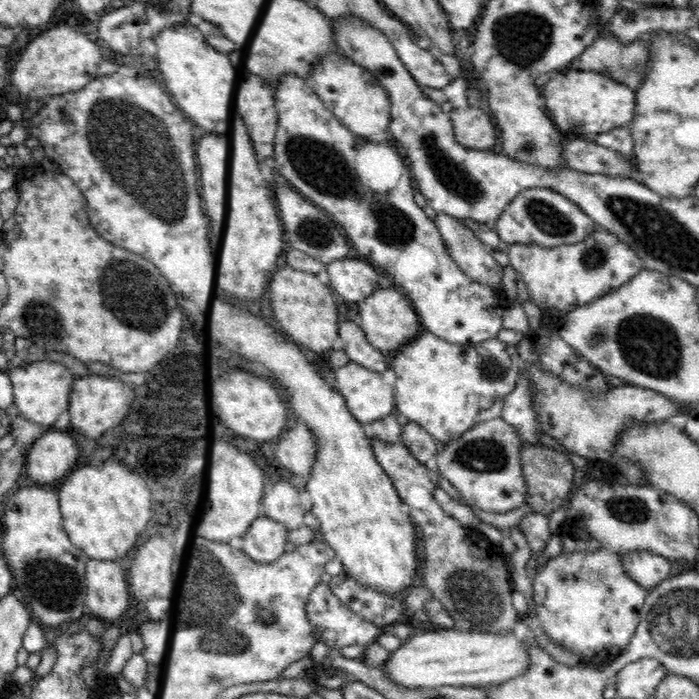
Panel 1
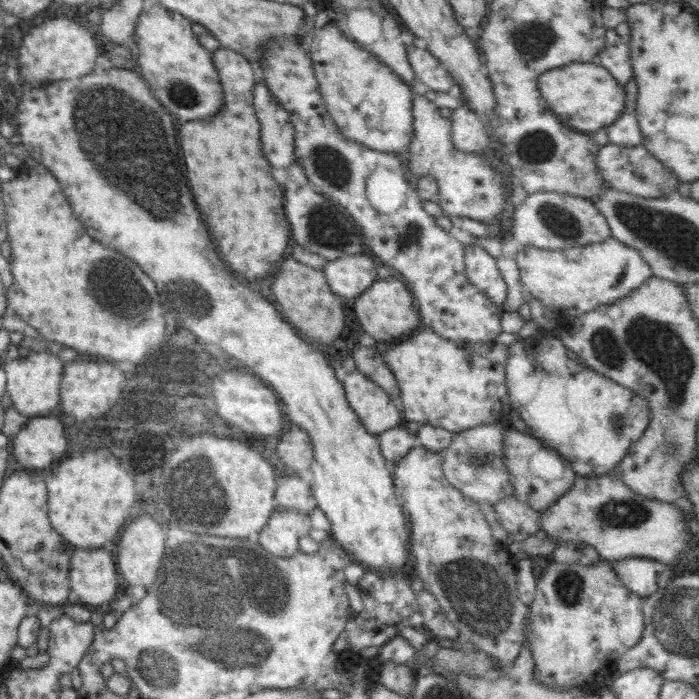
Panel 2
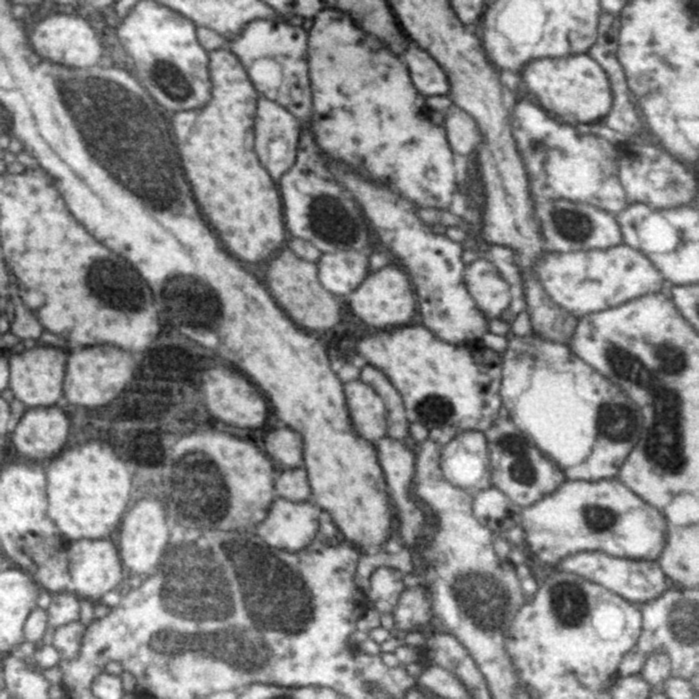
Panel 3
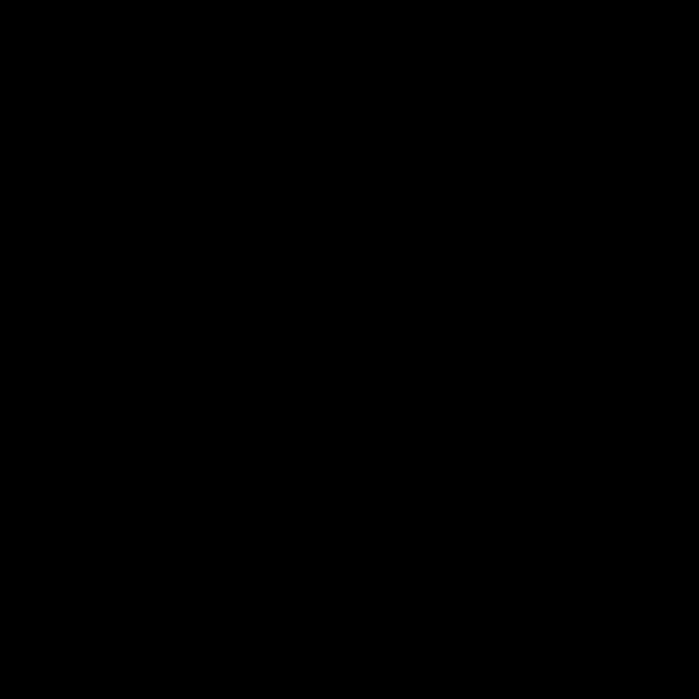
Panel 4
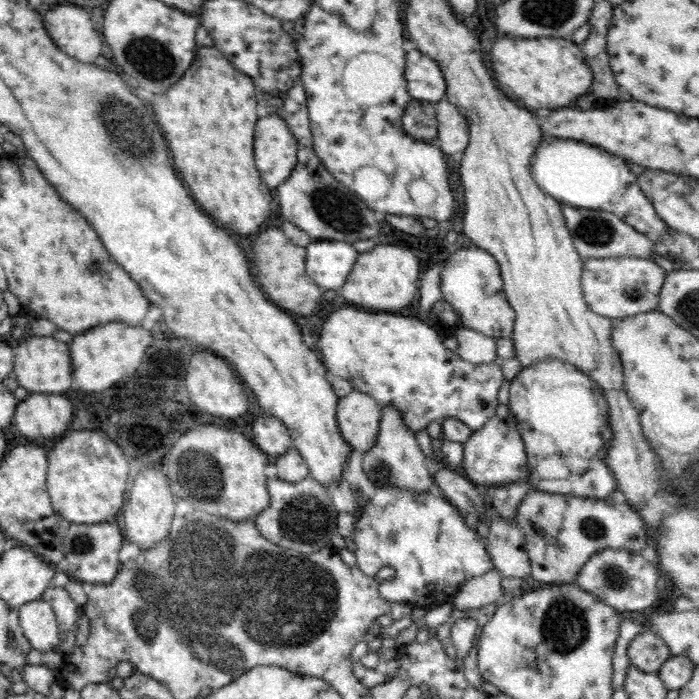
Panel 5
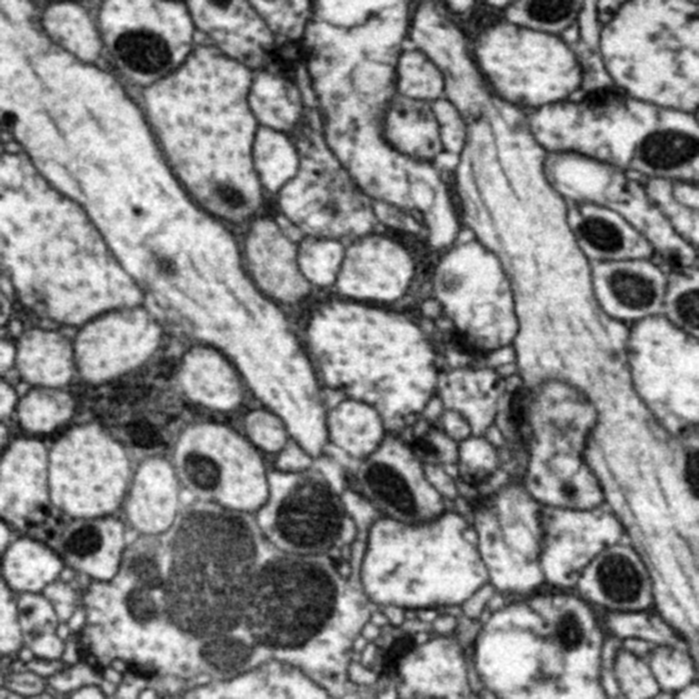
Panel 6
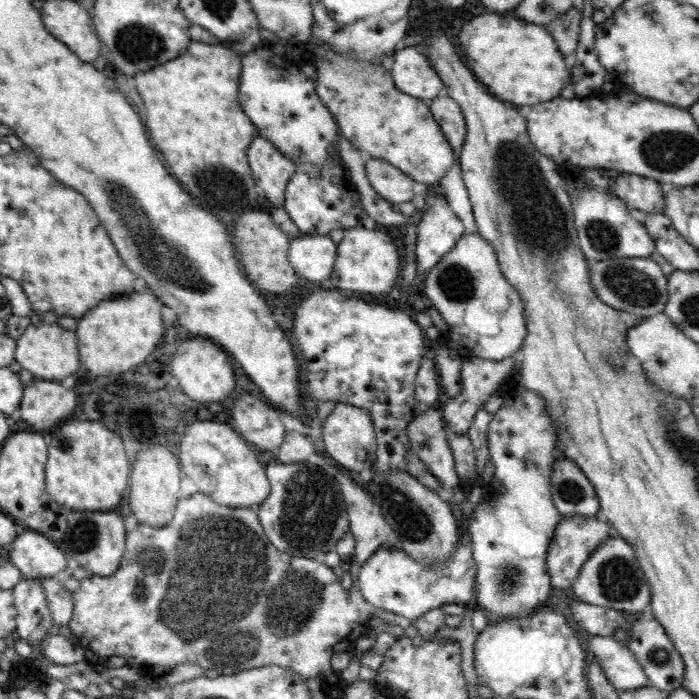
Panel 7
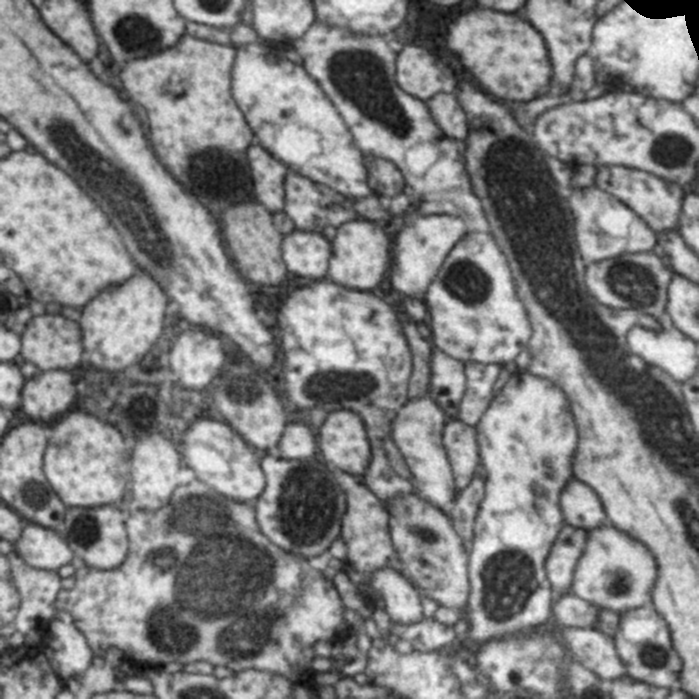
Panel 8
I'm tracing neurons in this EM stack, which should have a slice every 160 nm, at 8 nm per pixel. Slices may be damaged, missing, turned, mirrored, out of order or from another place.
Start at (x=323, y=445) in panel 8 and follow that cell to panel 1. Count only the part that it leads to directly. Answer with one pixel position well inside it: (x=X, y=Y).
(x=368, y=397)

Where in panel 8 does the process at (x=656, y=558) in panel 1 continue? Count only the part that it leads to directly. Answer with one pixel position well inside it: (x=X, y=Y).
(x=615, y=572)

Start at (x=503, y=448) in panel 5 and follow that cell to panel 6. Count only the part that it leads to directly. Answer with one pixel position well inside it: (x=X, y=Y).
(x=478, y=460)

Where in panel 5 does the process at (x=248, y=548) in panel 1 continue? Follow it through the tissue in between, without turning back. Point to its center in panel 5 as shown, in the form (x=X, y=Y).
(x=302, y=518)

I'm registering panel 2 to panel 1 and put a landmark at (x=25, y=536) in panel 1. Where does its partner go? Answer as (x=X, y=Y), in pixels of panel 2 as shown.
(x=15, y=534)

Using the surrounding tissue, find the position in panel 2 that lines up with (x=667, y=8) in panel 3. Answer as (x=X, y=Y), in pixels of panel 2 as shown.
(x=667, y=8)

